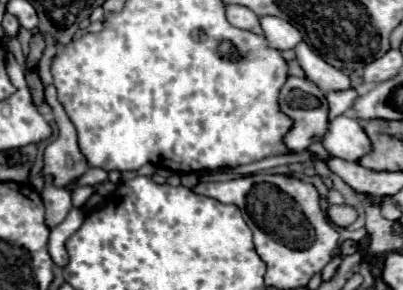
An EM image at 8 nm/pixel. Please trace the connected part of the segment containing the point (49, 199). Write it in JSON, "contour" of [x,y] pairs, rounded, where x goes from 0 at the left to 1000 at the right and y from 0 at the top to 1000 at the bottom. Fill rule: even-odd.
{"contour":[[[109,610],[109,652],[104,652],[104,693],[114,714],[114,769],[119,783],[139,783],[159,762],[159,748],[179,721],[179,659],[169,645],[139,645],[129,631],[129,610]]]}

